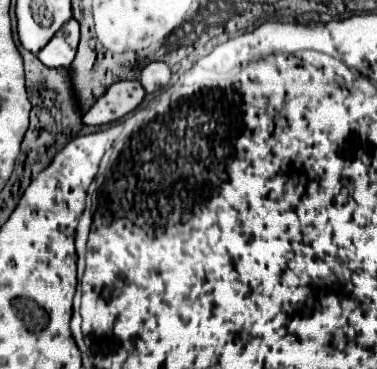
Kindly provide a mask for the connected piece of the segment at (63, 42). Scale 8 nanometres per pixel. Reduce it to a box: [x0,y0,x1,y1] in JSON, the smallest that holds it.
[36,18,80,68]

